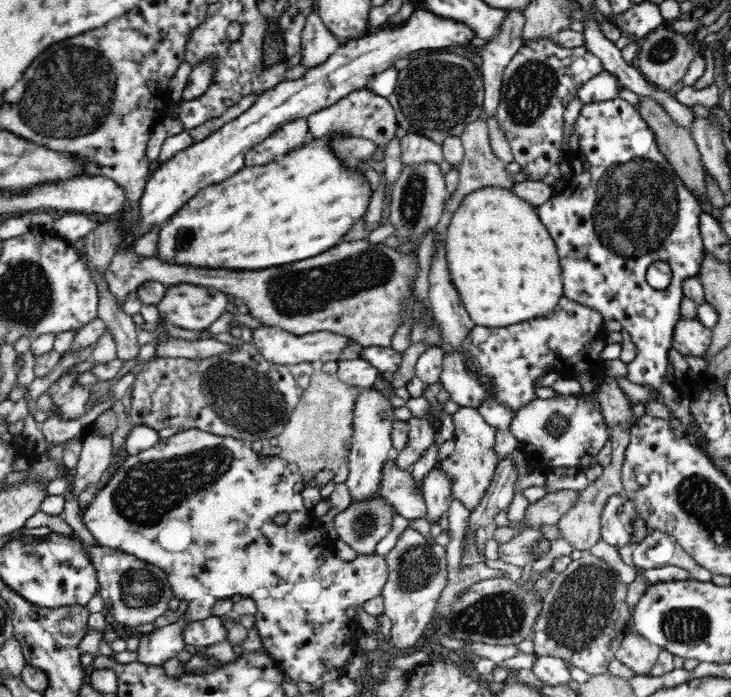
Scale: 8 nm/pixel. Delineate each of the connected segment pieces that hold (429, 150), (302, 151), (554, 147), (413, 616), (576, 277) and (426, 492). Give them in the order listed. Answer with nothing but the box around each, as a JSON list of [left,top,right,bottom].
[[400,132,443,168],[156,139,372,270],[496,38,604,181],[381,528,447,655],[537,97,706,431],[422,459,454,524]]

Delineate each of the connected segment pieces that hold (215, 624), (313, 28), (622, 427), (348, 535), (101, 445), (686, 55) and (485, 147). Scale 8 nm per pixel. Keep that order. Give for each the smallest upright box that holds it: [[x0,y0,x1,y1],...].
[[183,616,228,648],[300,8,340,70],[557,422,632,554],[334,493,395,555],[71,432,114,498],[636,26,699,91],[443,116,514,226]]

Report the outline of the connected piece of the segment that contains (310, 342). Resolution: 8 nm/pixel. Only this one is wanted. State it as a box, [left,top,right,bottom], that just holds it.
[252,326,350,365]

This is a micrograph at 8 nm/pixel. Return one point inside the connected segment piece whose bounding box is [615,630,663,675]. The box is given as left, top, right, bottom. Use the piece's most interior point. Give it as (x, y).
(636, 651)

